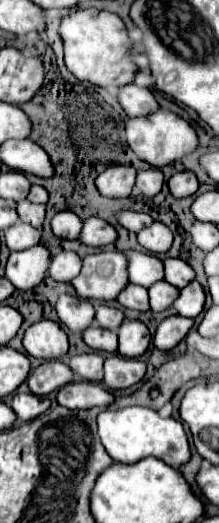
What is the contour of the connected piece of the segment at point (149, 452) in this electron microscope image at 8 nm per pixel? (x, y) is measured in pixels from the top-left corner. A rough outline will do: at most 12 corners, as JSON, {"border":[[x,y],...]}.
{"border":[[105,408],[99,438],[115,462],[191,458],[183,424],[151,408]]}

